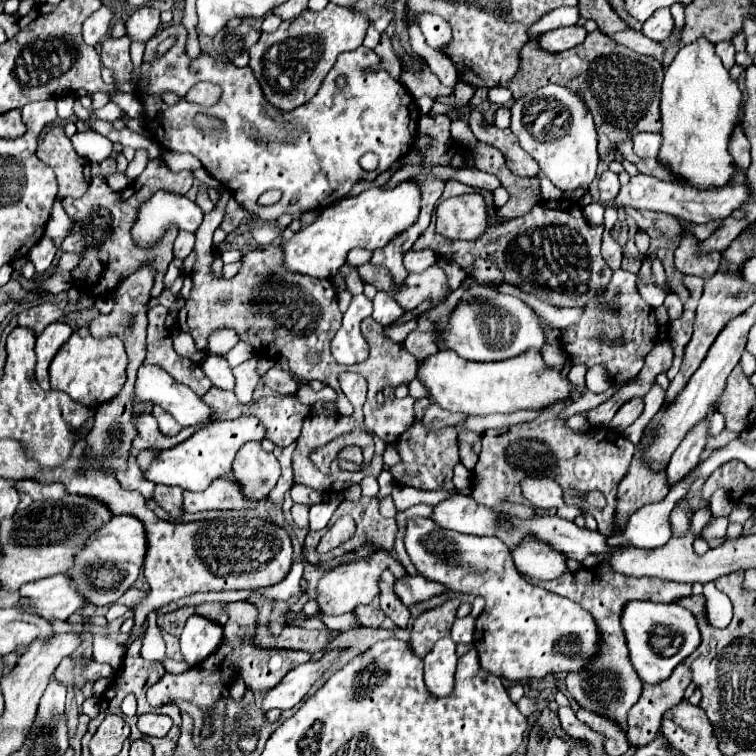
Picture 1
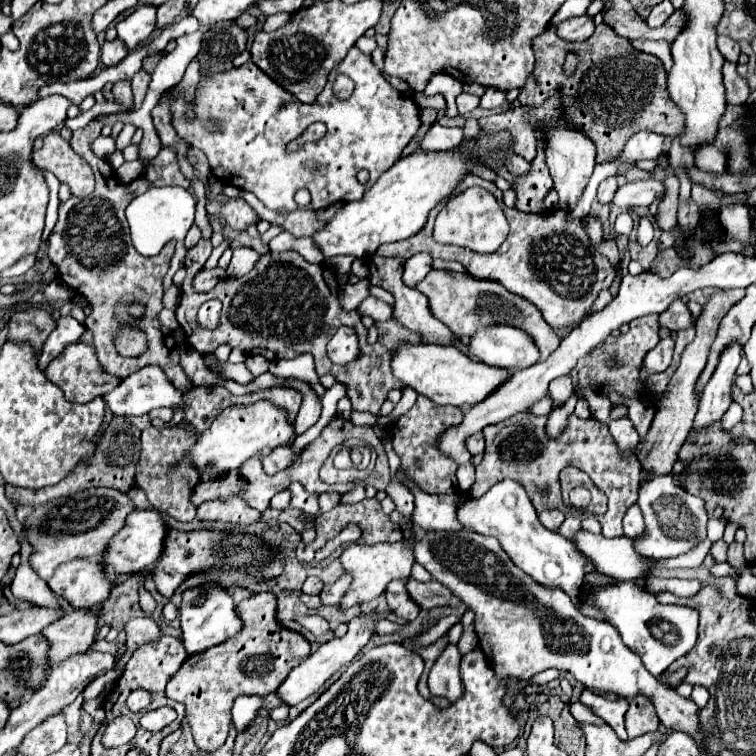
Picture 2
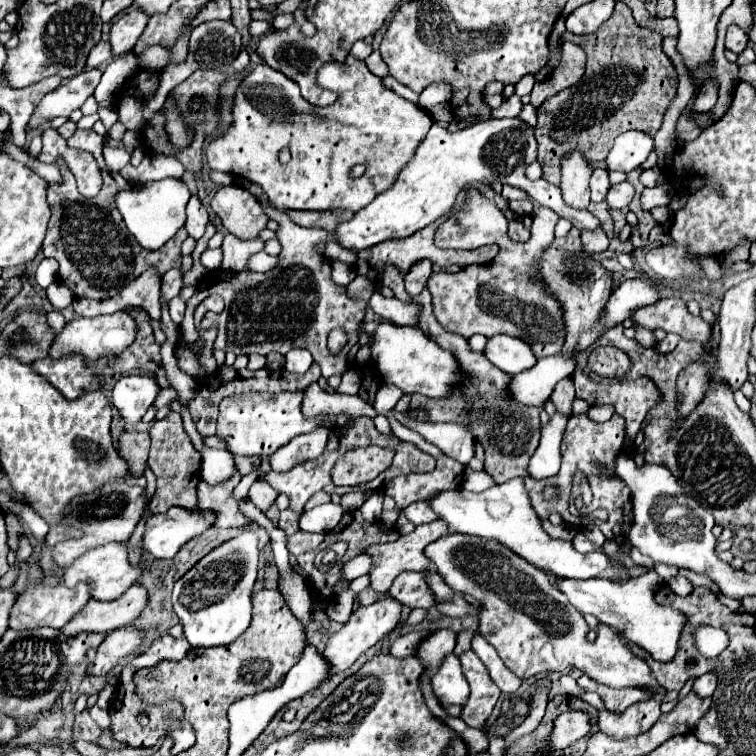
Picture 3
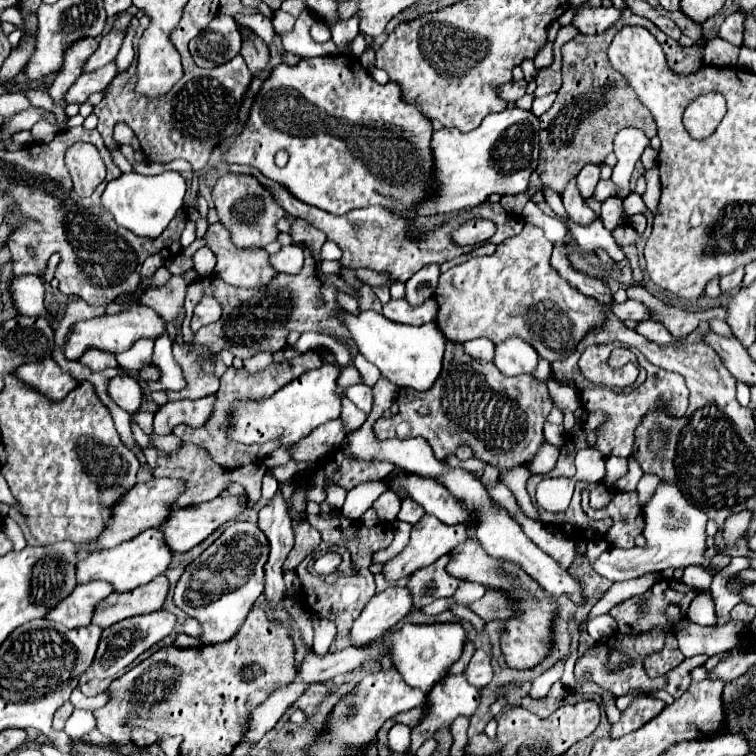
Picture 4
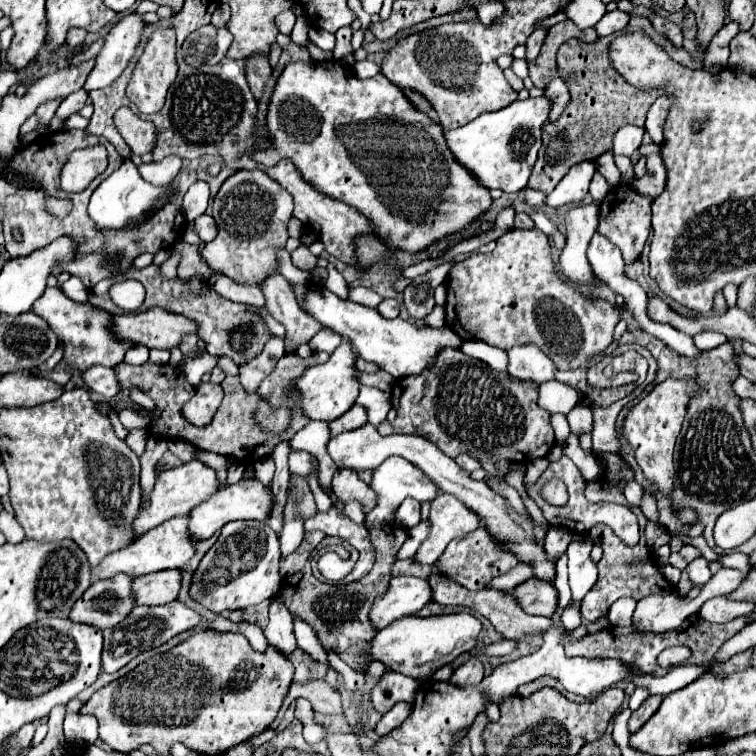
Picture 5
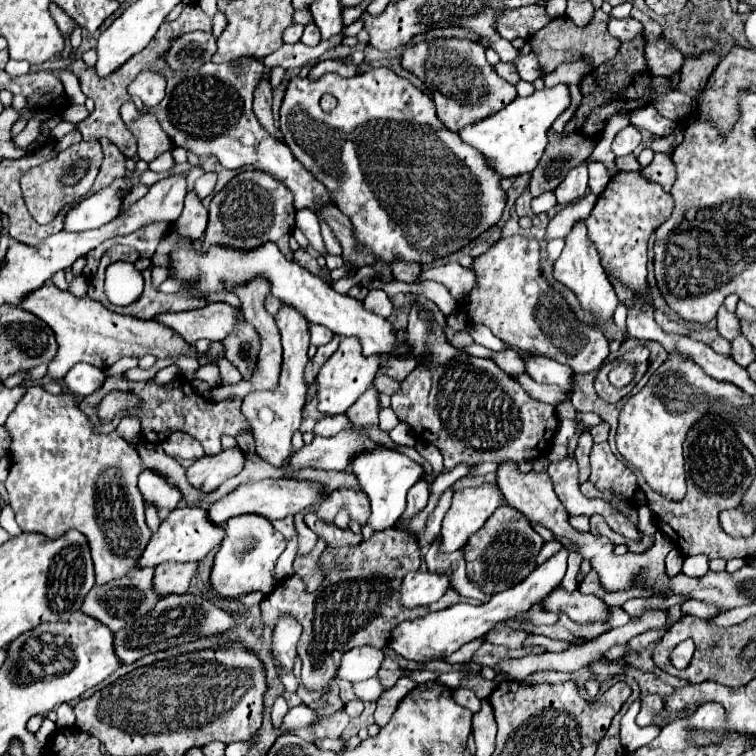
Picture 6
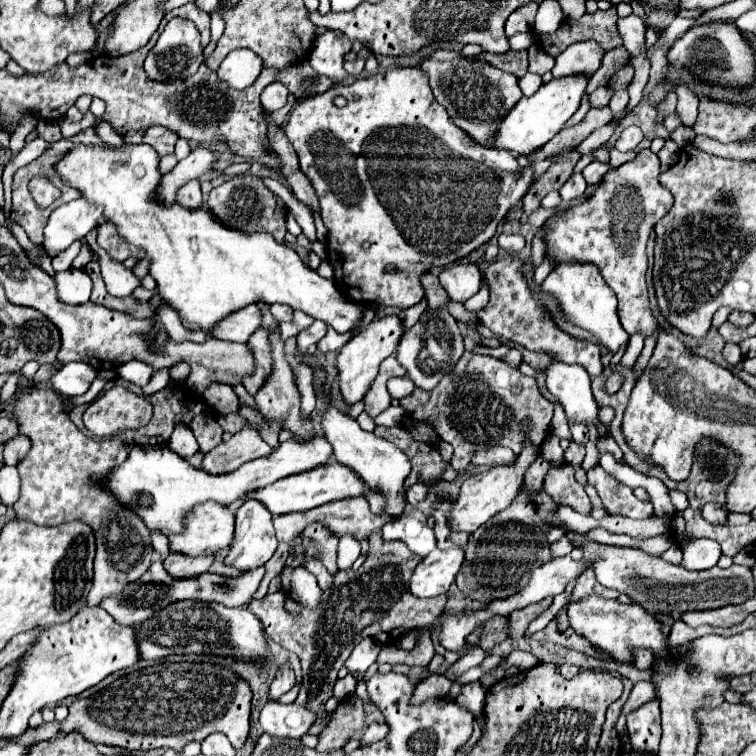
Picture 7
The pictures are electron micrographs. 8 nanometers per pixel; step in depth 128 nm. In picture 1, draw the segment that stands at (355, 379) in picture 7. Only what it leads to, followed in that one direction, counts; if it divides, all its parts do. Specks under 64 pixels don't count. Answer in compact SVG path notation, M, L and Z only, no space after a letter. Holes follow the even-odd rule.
M240 416L236 420L214 420L202 426L192 438L184 440L182 444L160 452L144 476L154 484L180 486L184 490L200 492L208 488L216 478L232 470L232 460L236 458L236 452L242 448L242 444L250 440L262 442L264 438L264 424L260 424L260 420L256 420L254 416Z

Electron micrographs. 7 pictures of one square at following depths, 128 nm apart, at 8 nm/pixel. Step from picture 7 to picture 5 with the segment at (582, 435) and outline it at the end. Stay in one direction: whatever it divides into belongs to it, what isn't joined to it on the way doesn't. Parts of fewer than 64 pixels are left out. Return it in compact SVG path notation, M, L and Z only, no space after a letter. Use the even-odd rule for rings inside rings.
M552 414L552 428L554 428L554 434L556 434L556 442L564 444L570 436L570 426L568 426L568 420L564 414Z

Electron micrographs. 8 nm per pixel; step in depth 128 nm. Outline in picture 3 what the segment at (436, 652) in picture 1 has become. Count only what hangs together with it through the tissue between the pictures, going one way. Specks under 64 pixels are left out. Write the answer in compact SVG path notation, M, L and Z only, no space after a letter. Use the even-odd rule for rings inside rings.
M454 654L446 656L442 668L432 678L432 688L442 706L454 706L454 704L464 706L468 702L470 688L466 676L462 674L458 656Z

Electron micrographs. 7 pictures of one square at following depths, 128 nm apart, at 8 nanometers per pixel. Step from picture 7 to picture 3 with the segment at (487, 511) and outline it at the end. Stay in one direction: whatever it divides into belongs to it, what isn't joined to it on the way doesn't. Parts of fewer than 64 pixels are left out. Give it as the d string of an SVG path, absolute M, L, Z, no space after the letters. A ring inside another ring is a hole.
M434 520L430 524L422 524L422 526L416 526L410 534L406 536L400 536L396 542L388 542L388 544L376 544L376 546L370 546L368 552L372 554L372 568L370 568L370 578L372 578L372 588L376 592L388 592L388 588L392 586L394 578L402 572L408 572L408 570L428 570L428 566L432 564L432 560L428 560L428 556L424 556L424 548L432 542L432 540L438 540L440 536L448 536L450 530L448 526L442 522L442 520Z

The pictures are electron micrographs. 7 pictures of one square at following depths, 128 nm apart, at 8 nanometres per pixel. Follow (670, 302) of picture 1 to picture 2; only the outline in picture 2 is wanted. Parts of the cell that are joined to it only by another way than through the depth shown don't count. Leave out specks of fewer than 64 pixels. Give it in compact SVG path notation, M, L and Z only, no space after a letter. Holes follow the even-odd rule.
M676 300L666 308L664 314L658 314L658 324L662 328L668 328L670 332L688 330L694 326L694 316L690 314L688 306L682 300Z

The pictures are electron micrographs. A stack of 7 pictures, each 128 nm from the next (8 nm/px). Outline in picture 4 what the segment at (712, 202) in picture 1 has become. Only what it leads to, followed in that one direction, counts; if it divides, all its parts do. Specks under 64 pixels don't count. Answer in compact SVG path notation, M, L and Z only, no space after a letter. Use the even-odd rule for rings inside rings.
M600 180L600 182L596 184L594 198L596 198L598 202L604 202L604 200L606 200L606 198L610 198L610 196L618 196L618 192L616 192L616 188L614 188L612 180Z

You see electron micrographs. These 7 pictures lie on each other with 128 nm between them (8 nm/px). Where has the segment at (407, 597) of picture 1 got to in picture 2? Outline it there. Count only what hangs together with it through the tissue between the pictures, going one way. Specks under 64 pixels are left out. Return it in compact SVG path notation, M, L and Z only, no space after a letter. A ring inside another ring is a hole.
M410 580L408 582L408 592L412 596L412 600L416 604L420 604L422 610L430 610L430 608L438 608L438 606L458 606L462 604L462 600L458 600L458 596L454 596L448 588L440 586L440 582L430 580L430 582L418 582L418 580Z

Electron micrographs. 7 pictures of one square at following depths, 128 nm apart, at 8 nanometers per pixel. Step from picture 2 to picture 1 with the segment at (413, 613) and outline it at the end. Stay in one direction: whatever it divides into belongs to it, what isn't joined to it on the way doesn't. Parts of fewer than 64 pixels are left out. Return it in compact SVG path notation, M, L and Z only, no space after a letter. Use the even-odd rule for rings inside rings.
M384 572L380 578L380 606L384 614L400 628L408 626L410 620L410 610L400 602L400 598L394 592L394 582L396 578L390 572Z

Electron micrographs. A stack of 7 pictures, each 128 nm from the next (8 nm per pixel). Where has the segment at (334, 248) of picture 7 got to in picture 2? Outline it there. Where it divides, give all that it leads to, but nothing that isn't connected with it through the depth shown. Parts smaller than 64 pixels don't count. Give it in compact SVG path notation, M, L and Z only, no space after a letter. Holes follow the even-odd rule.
M350 48L348 56L328 74L328 82L314 104L304 104L304 102L296 100L296 96L290 96L288 90L280 88L280 84L276 84L266 72L260 72L260 68L256 68L256 64L252 64L252 60L250 60L240 68L232 68L224 74L216 74L216 76L208 76L208 78L200 80L198 90L196 90L196 120L188 122L184 112L186 112L184 100L182 98L174 100L172 102L174 128L176 128L180 138L184 138L190 146L196 146L206 154L210 168L212 168L212 174L226 184L234 184L236 188L244 188L244 190L254 192L266 204L266 208L276 210L276 212L280 208L284 208L286 212L296 210L298 206L294 202L294 194L300 188L306 188L312 194L312 200L306 206L310 210L322 210L322 208L328 208L336 202L360 200L360 196L364 196L364 192L396 160L400 160L402 150L406 148L406 144L414 138L414 134L422 126L420 108L414 102L414 98L394 90L382 78L380 70L372 64L370 56L362 54L358 48ZM338 74L346 74L356 84L356 88L348 100L338 100L332 94L332 84L334 84ZM210 120L218 122L220 130L214 130L214 132L206 130L206 122L210 122ZM312 122L324 122L328 128L326 136L318 142L304 144L302 148L298 148L292 154L284 152L286 144L290 140L294 140L296 136L300 136ZM360 166L370 172L370 180L366 184L360 184L356 180L356 172L360 170Z

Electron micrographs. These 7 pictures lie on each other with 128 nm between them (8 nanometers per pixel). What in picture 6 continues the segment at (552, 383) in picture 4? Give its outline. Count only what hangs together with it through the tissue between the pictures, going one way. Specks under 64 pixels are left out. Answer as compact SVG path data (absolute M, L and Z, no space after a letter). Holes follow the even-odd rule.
M520 374L520 376L516 376L516 380L522 384L522 388L524 388L530 396L534 396L534 398L540 400L540 402L546 402L546 404L556 406L558 402L562 402L562 400L566 398L558 388L536 384L528 374Z

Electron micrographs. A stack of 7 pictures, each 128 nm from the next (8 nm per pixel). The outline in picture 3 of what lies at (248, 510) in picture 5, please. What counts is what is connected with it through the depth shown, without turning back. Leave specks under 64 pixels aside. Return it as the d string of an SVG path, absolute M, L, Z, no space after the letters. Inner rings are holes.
M172 506L164 514L152 514L146 520L146 532L142 546L152 552L154 558L172 558L186 542L204 534L214 526L216 514L206 510L186 510Z

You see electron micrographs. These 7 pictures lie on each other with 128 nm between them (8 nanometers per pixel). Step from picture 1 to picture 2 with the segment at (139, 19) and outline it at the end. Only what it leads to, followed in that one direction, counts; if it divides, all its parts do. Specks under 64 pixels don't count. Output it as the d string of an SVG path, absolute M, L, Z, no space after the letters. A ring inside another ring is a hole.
M138 6L130 16L116 24L118 38L128 46L128 50L136 50L142 42L150 38L156 24L156 8L154 6Z

